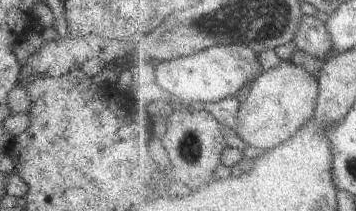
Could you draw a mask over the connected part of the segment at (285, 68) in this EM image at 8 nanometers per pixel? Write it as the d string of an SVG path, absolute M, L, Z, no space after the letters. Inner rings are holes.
M284 60L281 65L265 71L242 102L235 133L248 146L260 152L275 149L289 141L312 117L318 99L318 78L308 73L307 66Z

